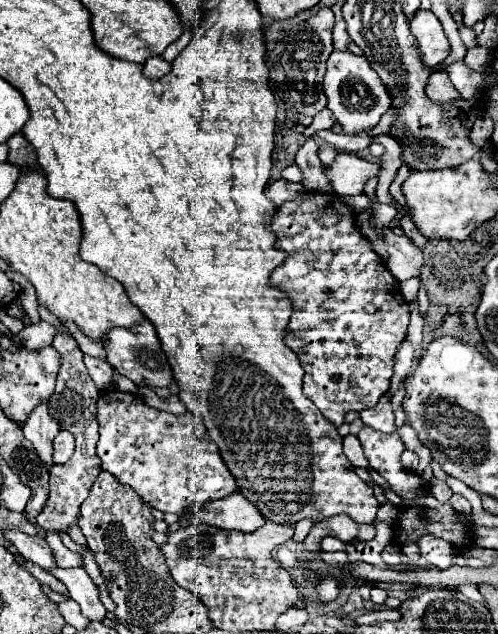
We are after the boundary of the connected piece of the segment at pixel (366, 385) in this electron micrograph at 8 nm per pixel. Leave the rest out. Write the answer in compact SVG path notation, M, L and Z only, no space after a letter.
M307 191L307 193L303 193L301 197L297 197L293 201L285 201L279 207L277 215L273 217L273 233L277 235L279 247L289 253L287 261L283 265L279 265L271 275L273 285L279 287L281 291L285 291L293 301L293 315L291 315L291 321L287 325L285 343L287 343L287 347L291 347L295 351L295 355L301 361L301 367L305 369L303 393L317 405L317 409L323 413L323 417L327 421L331 421L335 427L339 427L343 423L343 417L345 417L347 411L351 411L351 409L355 409L355 411L369 409L369 407L377 405L379 397L389 391L389 383L391 383L391 375L393 375L393 357L395 357L399 345L403 343L405 333L407 333L407 325L409 325L409 307L407 307L405 299L401 297L401 293L397 289L399 281L389 273L383 259L375 253L375 249L367 241L367 237L363 237L359 233L359 229L355 225L355 211L351 207L347 207L343 201L339 201L339 197L335 193L311 193L311 191Z

